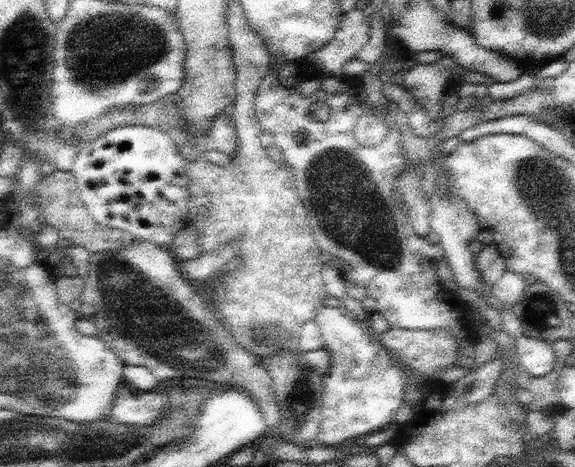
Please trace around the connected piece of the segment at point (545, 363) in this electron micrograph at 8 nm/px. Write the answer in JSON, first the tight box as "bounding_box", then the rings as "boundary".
{"bounding_box":[516,330,557,376],"boundary":[[[519,330],[516,349],[516,354],[520,358],[519,364],[531,376],[545,376],[553,370],[557,354],[554,345],[549,344],[546,340],[537,340],[525,334],[521,336],[521,330]]]}

